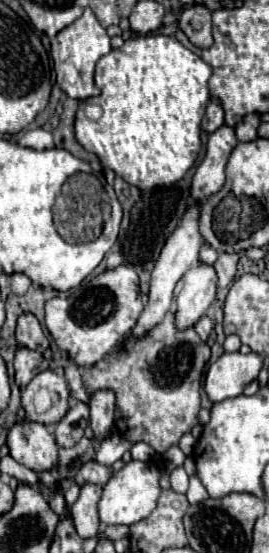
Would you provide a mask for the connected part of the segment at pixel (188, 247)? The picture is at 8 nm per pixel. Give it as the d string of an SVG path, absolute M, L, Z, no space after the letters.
M193 204L187 208L181 224L177 226L177 230L169 236L169 240L165 242L165 248L161 250L161 256L155 264L155 270L151 274L151 292L149 292L149 302L145 306L145 312L141 314L141 320L135 324L133 332L137 332L137 336L141 336L141 332L149 332L149 328L153 328L153 324L159 324L165 314L169 312L171 306L171 298L173 298L173 288L179 282L179 278L195 264L199 262L199 248L203 244L203 236L199 232L199 214L201 214L201 206Z

